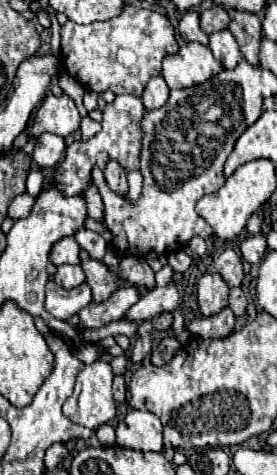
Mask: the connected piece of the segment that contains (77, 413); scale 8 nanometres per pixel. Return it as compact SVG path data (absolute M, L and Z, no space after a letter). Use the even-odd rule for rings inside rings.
M103 359L87 365L75 383L73 395L63 405L63 415L83 427L97 429L115 417L115 399L111 395L113 371Z

